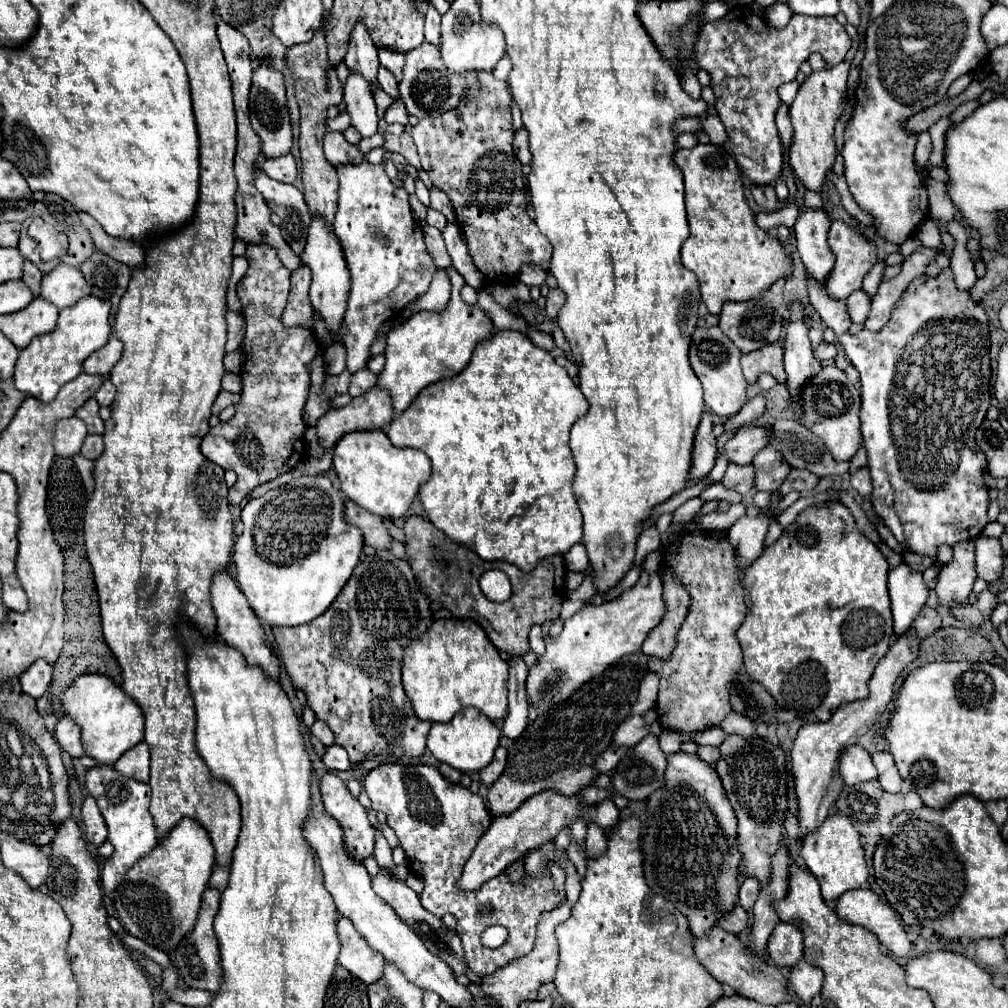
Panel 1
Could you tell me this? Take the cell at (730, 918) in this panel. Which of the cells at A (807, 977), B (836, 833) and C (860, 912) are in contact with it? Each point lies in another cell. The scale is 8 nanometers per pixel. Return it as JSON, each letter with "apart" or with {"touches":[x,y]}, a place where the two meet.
{"A":"apart","B":"apart","C":"apart"}

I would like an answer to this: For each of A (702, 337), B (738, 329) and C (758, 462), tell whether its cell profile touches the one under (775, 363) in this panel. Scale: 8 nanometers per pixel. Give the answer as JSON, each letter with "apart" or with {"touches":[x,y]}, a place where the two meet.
{"A":{"touches":[744,371]},"B":{"touches":[758,348]},"C":"apart"}

